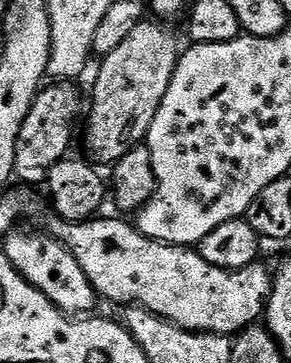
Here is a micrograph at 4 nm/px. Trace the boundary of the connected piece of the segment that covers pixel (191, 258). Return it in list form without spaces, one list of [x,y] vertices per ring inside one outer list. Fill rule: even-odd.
[[[96,216],[90,222],[67,222],[52,217],[49,233],[81,264],[89,284],[100,299],[120,302],[120,307],[142,306],[181,328],[201,334],[238,335],[264,317],[271,295],[272,271],[257,260],[244,270],[226,270],[209,264],[198,249],[152,242],[122,217]]]

